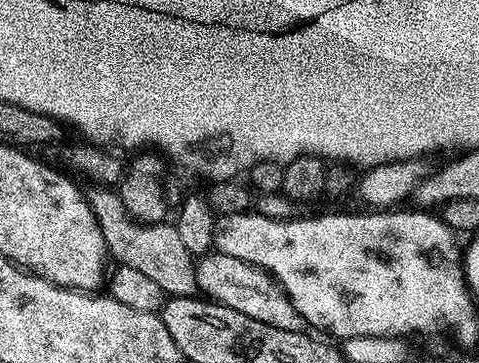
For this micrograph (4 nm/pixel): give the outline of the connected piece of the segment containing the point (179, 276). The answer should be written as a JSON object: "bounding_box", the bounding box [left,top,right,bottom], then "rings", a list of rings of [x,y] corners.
{"bounding_box":[85,186,197,296],"rings":[[[94,186],[90,190],[85,193],[85,200],[91,206],[94,218],[98,218],[98,226],[102,230],[102,236],[108,247],[108,255],[113,261],[126,266],[134,266],[134,270],[139,270],[141,274],[146,274],[146,278],[152,279],[153,282],[158,282],[161,292],[168,296],[197,295],[196,265],[185,244],[181,241],[181,235],[178,234],[175,223],[143,223],[129,213],[125,203],[122,202],[119,193],[115,189],[108,186]]]}

